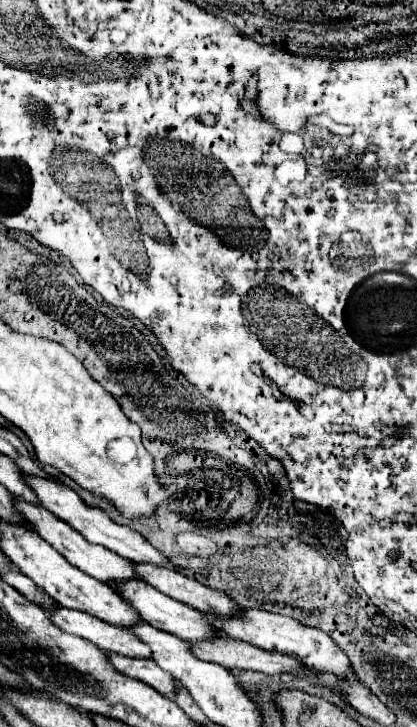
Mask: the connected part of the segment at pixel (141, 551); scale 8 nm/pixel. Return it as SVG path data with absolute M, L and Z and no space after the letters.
M22 473L22 479L36 493L36 497L38 497L38 501L40 501L40 505L44 509L52 511L54 515L58 515L60 519L64 519L68 525L72 525L80 535L86 537L86 541L98 543L98 545L102 545L102 547L106 547L106 549L110 549L110 551L114 551L114 553L118 553L118 555L134 561L134 563L152 563L152 565L162 565L162 567L168 567L168 569L172 567L172 569L178 569L180 571L180 567L172 565L168 561L168 557L164 557L150 543L146 543L140 533L132 531L130 527L124 527L124 525L114 523L102 509L88 507L76 495L76 491L72 491L70 487L66 487L62 481L58 481L58 479L46 479L46 477L34 477L34 475L26 475L26 473Z

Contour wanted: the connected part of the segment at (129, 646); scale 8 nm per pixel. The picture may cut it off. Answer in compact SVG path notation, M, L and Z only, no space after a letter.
M56 603L56 613L50 613L50 621L66 633L92 641L98 649L104 649L104 653L114 651L126 657L150 657L150 649L142 645L132 631L98 621L90 613L66 609Z

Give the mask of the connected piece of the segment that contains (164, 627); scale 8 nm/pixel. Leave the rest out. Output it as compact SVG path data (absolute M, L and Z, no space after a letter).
M112 581L108 583L116 593L120 593L120 597L138 613L138 617L142 621L146 621L148 625L160 629L160 631L166 631L166 633L172 633L184 641L200 641L200 639L214 639L216 637L216 629L212 627L212 623L196 609L192 609L190 605L184 605L180 601L174 601L170 599L168 595L156 591L152 585L144 583L144 581Z

